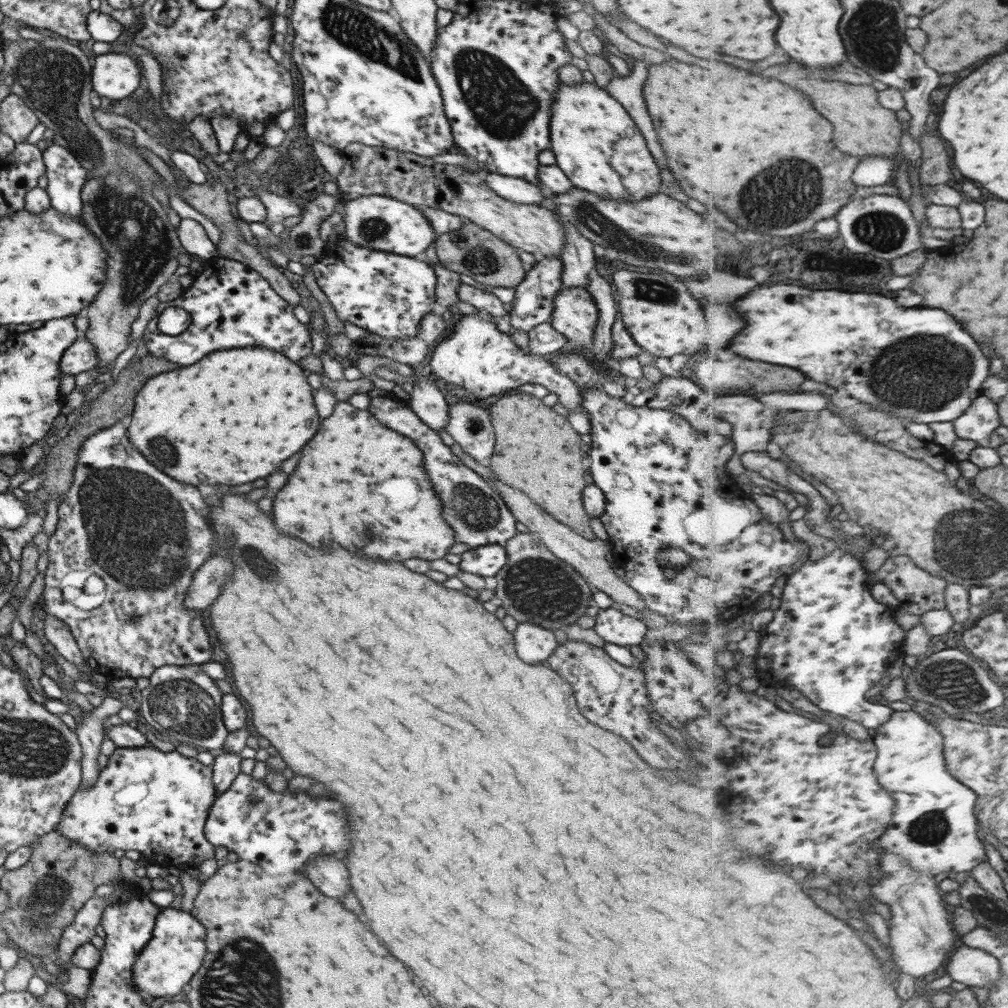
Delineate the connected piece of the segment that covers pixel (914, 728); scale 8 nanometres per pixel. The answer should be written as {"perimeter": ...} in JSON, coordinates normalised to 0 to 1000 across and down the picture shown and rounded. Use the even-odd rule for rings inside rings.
{"perimeter":[[[891,705],[883,716],[870,723],[867,734],[872,742],[869,766],[877,782],[889,792],[891,798],[885,819],[881,820],[881,827],[873,831],[871,839],[903,852],[903,856],[911,860],[917,869],[944,863],[964,866],[974,854],[981,852],[971,825],[971,788],[944,769],[938,747],[938,732],[931,720],[923,718],[913,706]]]}

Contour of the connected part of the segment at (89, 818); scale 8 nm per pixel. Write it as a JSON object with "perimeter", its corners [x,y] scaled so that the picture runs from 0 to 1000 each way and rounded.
{"perimeter":[[[150,737],[141,742],[116,741],[109,750],[107,758],[99,764],[97,776],[92,782],[81,785],[80,779],[72,792],[65,796],[62,813],[54,823],[63,830],[77,834],[89,844],[109,846],[113,843],[137,843],[143,849],[149,849],[153,855],[163,860],[184,861],[198,857],[190,851],[212,851],[212,839],[203,830],[203,815],[210,800],[216,792],[211,776],[211,759],[203,759],[194,752],[183,751],[177,745],[162,746]]]}

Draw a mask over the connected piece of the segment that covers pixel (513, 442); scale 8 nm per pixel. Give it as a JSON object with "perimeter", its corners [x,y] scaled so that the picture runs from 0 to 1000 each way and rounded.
{"perimeter":[[[524,390],[500,391],[485,401],[485,407],[492,429],[492,444],[483,460],[490,466],[492,474],[520,488],[545,512],[574,532],[590,536],[592,533],[585,523],[586,514],[577,502],[577,486],[581,478],[577,460],[571,460],[577,446],[550,446],[571,444],[577,438],[567,421],[554,413],[550,405],[542,403],[538,396]]]}

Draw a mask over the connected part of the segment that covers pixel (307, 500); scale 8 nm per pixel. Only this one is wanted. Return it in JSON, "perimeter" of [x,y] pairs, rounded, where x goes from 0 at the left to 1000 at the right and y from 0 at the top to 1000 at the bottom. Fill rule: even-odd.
{"perimeter":[[[334,399],[331,409],[327,415],[319,417],[315,429],[312,431],[312,435],[306,438],[306,442],[302,442],[298,458],[294,462],[294,466],[288,470],[286,480],[280,484],[280,490],[276,488],[272,494],[272,520],[278,524],[278,530],[282,532],[294,532],[298,536],[302,536],[304,540],[312,542],[312,544],[325,544],[329,538],[337,540],[339,544],[343,542],[365,542],[363,544],[363,552],[371,554],[371,556],[385,556],[385,558],[399,558],[405,554],[419,554],[419,556],[430,557],[441,554],[446,543],[452,540],[450,528],[443,522],[438,510],[438,496],[437,492],[429,486],[429,480],[425,478],[425,472],[421,468],[421,462],[417,458],[421,458],[421,452],[417,448],[417,444],[413,446],[413,438],[409,435],[401,435],[399,431],[393,431],[391,427],[385,427],[383,423],[373,421],[373,415],[369,415],[369,411],[365,407],[357,407],[351,405],[345,399]]]}

